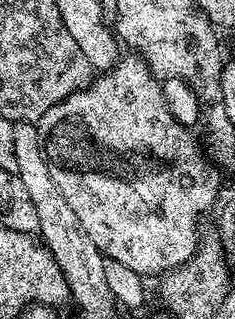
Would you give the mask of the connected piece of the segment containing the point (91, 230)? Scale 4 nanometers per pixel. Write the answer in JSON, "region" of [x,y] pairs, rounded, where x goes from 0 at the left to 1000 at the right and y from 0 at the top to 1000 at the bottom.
{"region":[[[532,172],[460,226],[426,229],[391,263],[213,323],[149,398],[217,558],[234,558],[234,583],[251,583],[251,608],[268,608],[302,658],[319,658],[336,708],[370,721],[370,746],[404,759],[447,809],[523,821],[600,868],[668,871],[791,828],[834,796],[838,699],[923,627],[923,564],[860,442],[851,451],[736,367],[668,266],[672,241],[596,176]]]}

